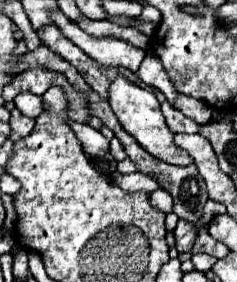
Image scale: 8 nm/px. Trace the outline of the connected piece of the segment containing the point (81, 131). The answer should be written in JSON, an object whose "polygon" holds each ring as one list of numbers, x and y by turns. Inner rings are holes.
{"polygon":[[67,121,69,127,73,129,73,133,77,135,79,143,83,143,81,147,87,151,87,155,91,155,93,159,101,159,109,153,109,141,93,127,85,125,85,123,77,123,77,121]]}

